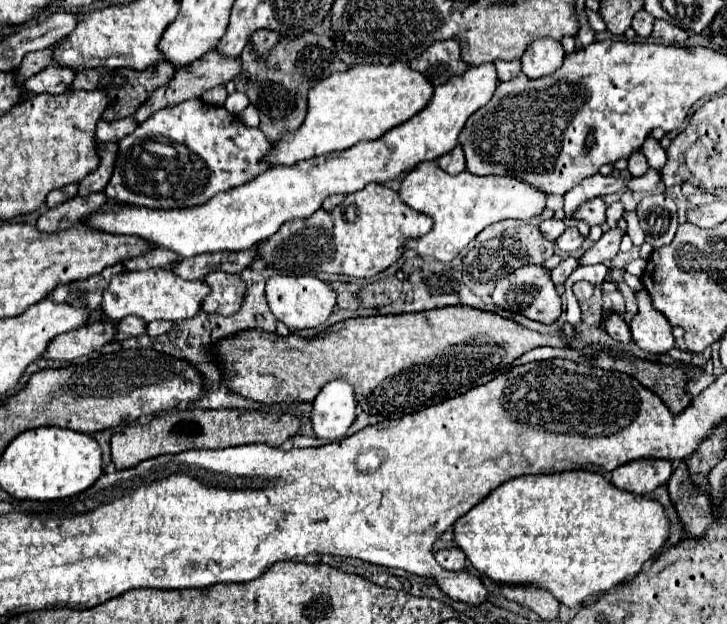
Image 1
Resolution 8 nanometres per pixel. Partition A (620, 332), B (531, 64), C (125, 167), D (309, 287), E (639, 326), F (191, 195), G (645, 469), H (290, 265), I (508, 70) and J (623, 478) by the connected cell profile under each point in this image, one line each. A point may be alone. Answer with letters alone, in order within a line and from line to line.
A
B
C F
D
E
G J
H
I

